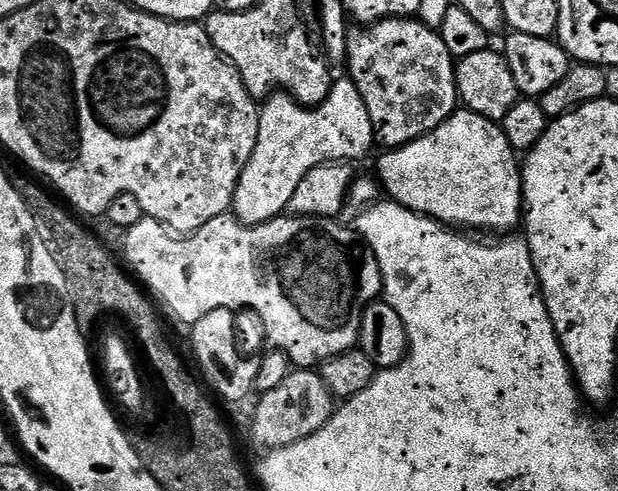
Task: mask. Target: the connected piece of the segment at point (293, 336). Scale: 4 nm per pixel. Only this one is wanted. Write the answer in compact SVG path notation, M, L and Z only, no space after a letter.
M226 212L218 215L218 219L210 219L210 223L206 223L206 227L198 227L198 231L183 237L173 235L165 225L158 223L158 219L144 216L141 221L134 223L134 227L123 230L125 257L123 257L123 260L126 262L126 265L126 260L128 260L129 266L127 265L127 268L138 278L139 284L146 287L147 292L161 306L164 304L184 324L184 327L191 327L194 323L198 323L198 319L202 319L202 315L206 315L210 311L218 311L219 309L231 309L233 311L241 311L240 309L244 308L253 309L260 316L260 321L264 324L264 333L268 336L269 343L272 344L269 346L275 352L285 353L296 369L316 369L323 365L325 361L334 359L346 351L357 348L360 340L362 315L366 311L366 307L377 300L384 291L384 280L382 279L382 271L378 267L378 259L358 236L355 228L348 226L347 229L346 226L339 225L340 223L339 220L330 217L281 215L275 217L273 221L267 221L261 225L244 225L231 212Z

